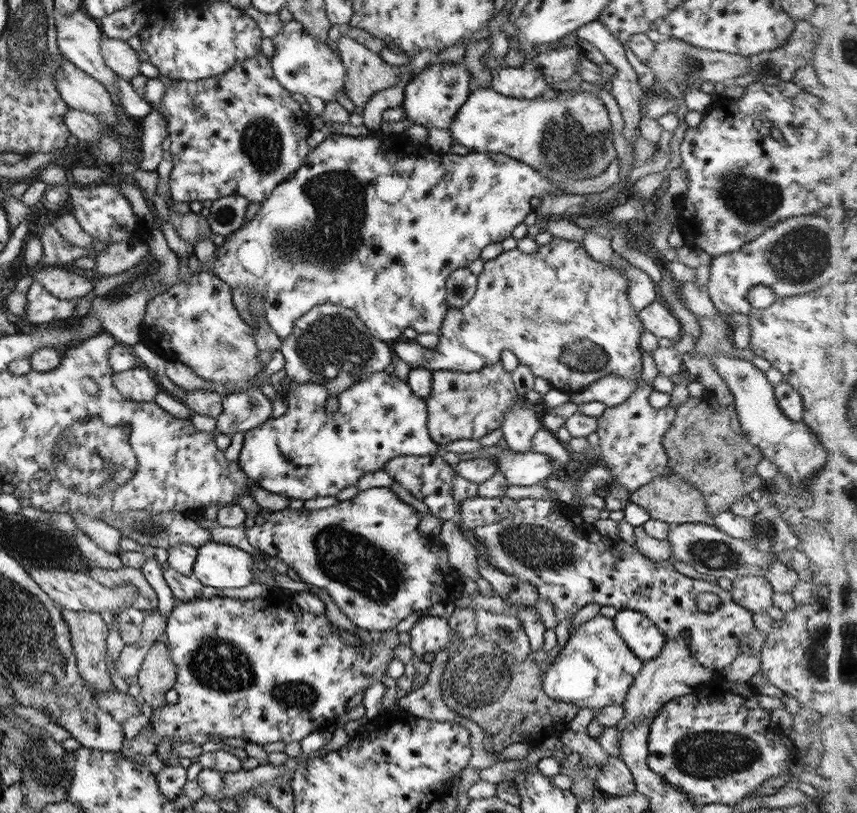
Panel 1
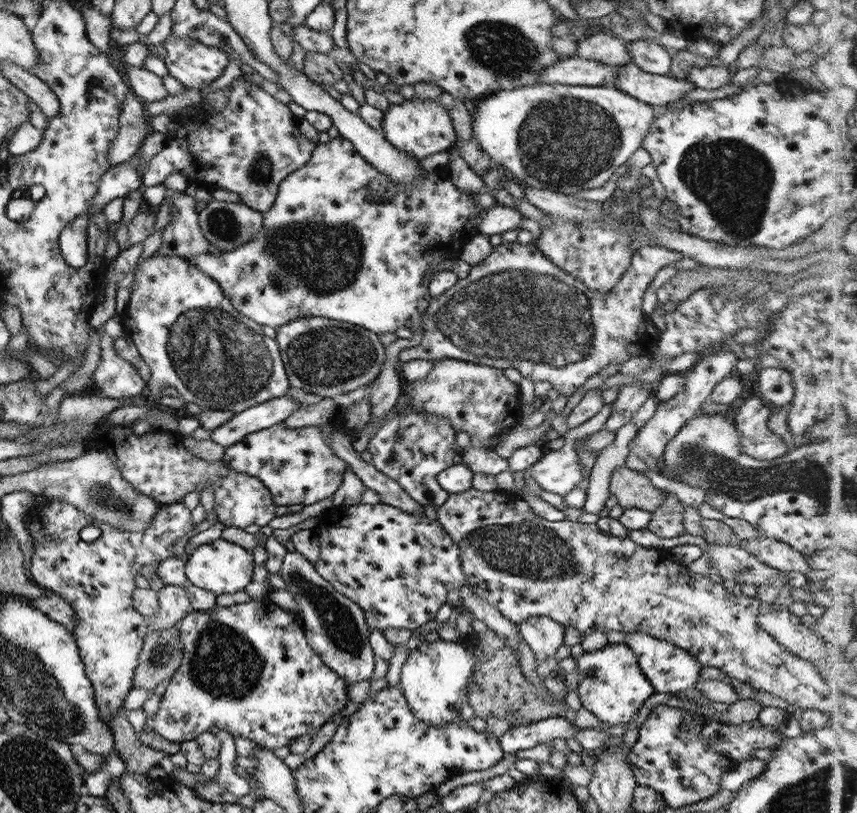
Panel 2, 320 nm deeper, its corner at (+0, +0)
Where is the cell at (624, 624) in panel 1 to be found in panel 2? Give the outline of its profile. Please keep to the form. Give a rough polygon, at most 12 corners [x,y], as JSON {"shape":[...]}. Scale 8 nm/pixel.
{"shape":[[643,633],[624,644],[654,693],[680,696],[702,667],[672,643]]}

